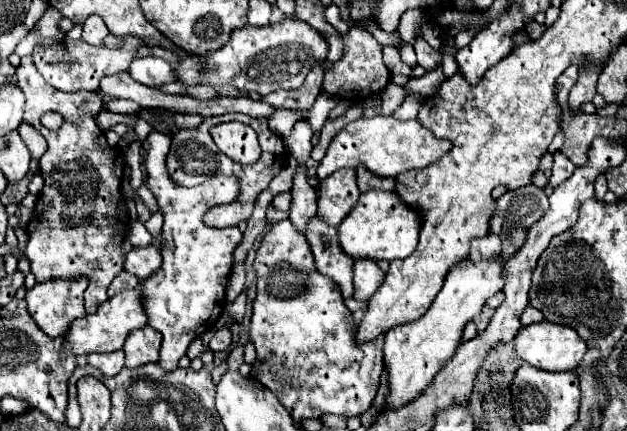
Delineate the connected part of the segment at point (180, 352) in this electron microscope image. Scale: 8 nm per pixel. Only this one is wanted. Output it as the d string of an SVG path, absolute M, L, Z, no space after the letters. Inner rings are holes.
M151 131L143 143L143 167L147 173L147 187L159 203L163 213L163 233L161 233L161 255L163 265L141 283L141 295L145 297L147 325L163 335L161 345L161 367L173 371L179 359L187 353L193 339L201 337L205 331L213 329L219 315L225 309L225 287L229 283L233 251L241 243L243 233L239 227L207 227L203 215L215 207L229 203L237 197L239 183L235 177L211 177L203 185L185 189L171 181L165 157L171 145L171 137L159 131Z

